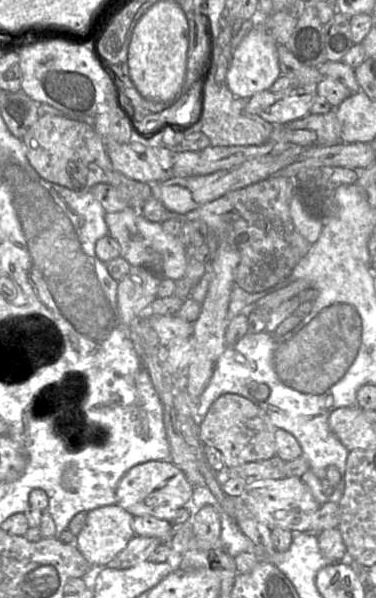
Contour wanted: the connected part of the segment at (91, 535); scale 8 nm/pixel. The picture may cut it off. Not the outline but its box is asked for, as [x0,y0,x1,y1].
[74,504,135,566]

